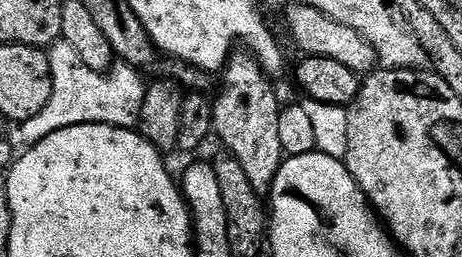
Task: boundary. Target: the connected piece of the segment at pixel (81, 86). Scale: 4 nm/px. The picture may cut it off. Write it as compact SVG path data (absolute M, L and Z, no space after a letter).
M60 46L48 48L47 54L53 78L51 101L47 101L47 109L43 109L39 117L31 117L31 121L20 124L19 131L25 145L43 141L59 129L84 123L106 123L112 127L130 129L140 124L147 83L146 80L141 80L142 72L138 68L117 65L108 73L102 73L83 65L79 53L62 49Z

